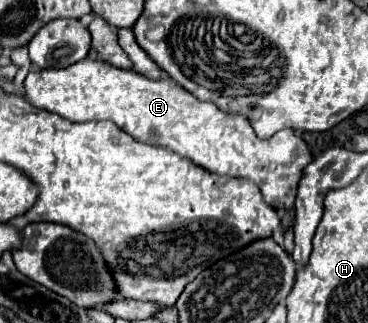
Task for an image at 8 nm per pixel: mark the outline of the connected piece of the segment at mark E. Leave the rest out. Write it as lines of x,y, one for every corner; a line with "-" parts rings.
86,58
68,68
60,68
60,70
50,68
50,70
40,70
40,72
30,72
24,80
24,92
26,92
24,98
34,108
54,112
72,122
110,120
118,128
122,128
126,134
130,134
132,138
144,144
170,148
178,152
182,158
192,160
194,164
198,164
200,168
208,172
216,172
220,176
230,176
230,178
248,178
260,188
262,200
276,210
286,210
286,212
294,210
302,170
308,166
308,162
312,162
312,152
308,144
300,136
296,136
294,130
290,128
276,132
268,140
260,140
244,116
230,116
230,114
220,112
212,102
202,102
190,96
174,80
170,78
150,80
150,78
144,78
142,74
136,74
134,70
120,70
102,60

